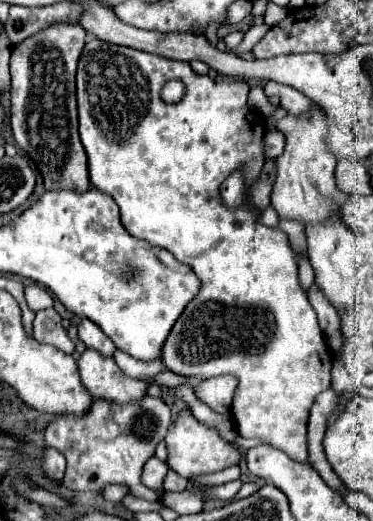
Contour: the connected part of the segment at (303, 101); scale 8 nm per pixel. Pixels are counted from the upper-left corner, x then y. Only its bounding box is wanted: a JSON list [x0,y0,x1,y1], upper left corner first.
[264,81,314,117]

